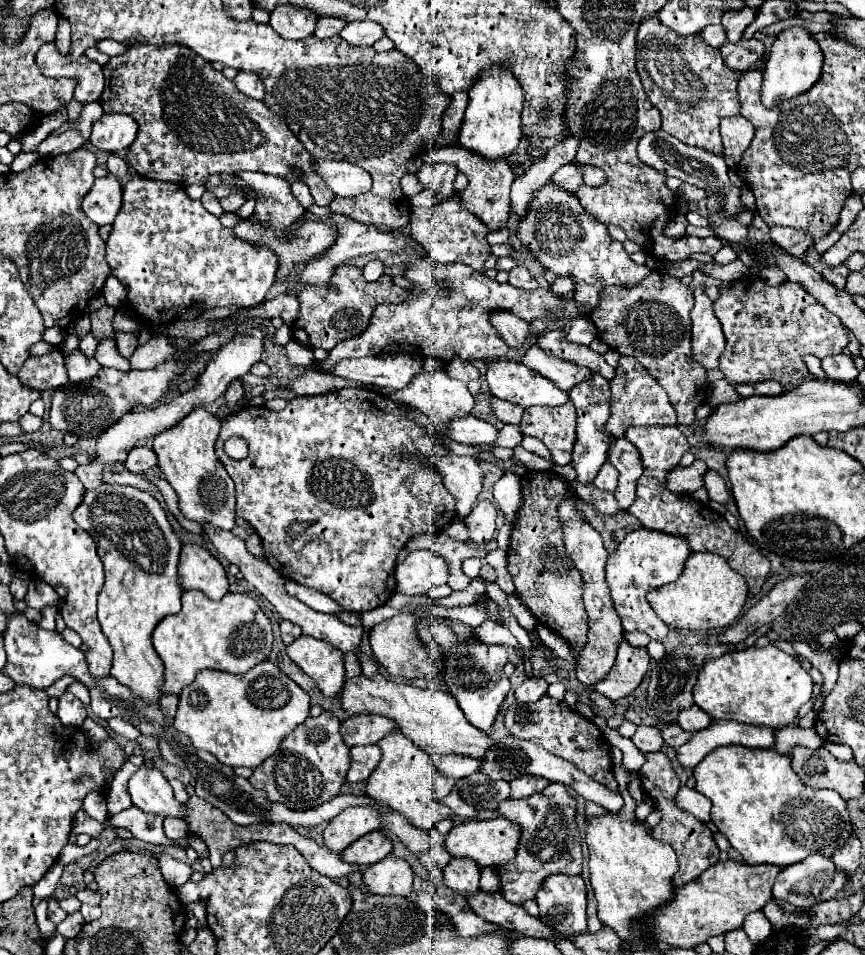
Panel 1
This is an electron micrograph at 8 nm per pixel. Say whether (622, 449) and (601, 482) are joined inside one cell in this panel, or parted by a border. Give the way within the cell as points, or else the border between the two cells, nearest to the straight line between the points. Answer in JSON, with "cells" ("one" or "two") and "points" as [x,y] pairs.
{"cells":"two","points":[[607,461],[618,471],[619,474],[617,488],[614,490],[614,493]]}

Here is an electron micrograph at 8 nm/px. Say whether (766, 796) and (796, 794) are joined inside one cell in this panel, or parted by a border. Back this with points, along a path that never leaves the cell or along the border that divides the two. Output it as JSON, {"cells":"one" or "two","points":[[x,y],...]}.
{"cells":"one","points":[[783,787]]}

